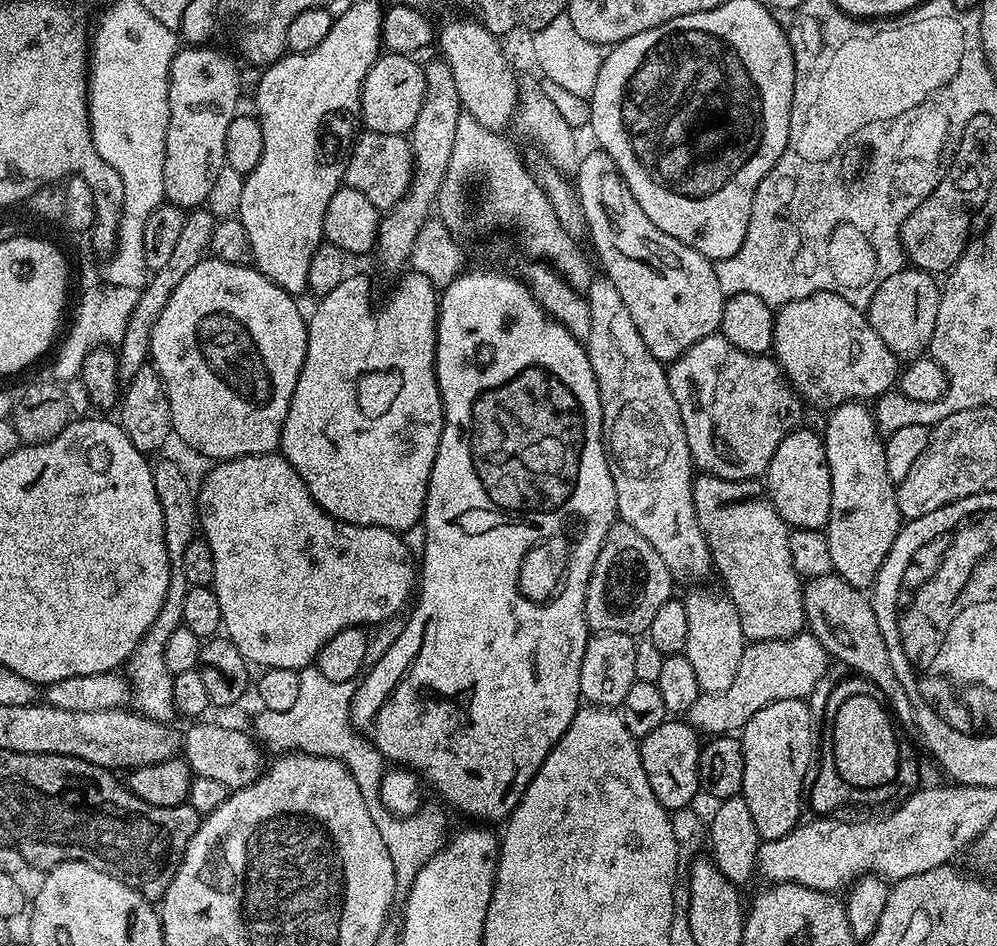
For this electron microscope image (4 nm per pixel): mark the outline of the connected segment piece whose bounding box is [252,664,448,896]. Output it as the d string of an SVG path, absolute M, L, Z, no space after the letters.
M314 664L299 671L297 701L286 711L266 711L261 709L254 720L253 737L263 747L274 754L302 752L308 756L326 756L341 762L358 784L368 804L371 818L387 853L394 865L395 892L405 896L421 866L440 852L448 838L446 818L436 808L421 807L409 816L397 816L381 803L380 782L386 771L386 761L375 745L365 740L363 735L351 725L351 700L356 692L356 684L330 682Z

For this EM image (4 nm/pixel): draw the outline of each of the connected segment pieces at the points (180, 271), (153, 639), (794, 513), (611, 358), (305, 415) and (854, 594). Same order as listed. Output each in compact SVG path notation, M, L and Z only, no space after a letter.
M206 208L191 209L186 215L182 234L178 237L178 243L173 250L171 257L162 266L162 270L151 273L150 279L143 288L140 289L138 306L134 306L134 314L130 314L126 334L122 334L118 345L118 363L120 365L120 379L126 382L138 374L138 370L150 360L150 338L154 330L154 322L162 310L166 310L166 302L170 302L170 294L174 294L174 289L178 287L178 282L194 270L200 261L205 259L208 247L210 246L210 234L214 234L216 219Z
M179 570L173 571L170 578L170 586L166 590L166 602L162 602L162 610L158 618L154 618L154 626L150 626L148 633L144 635L144 641L139 644L132 656L126 663L126 679L130 685L130 696L143 715L149 716L154 720L171 721L172 712L177 711L176 703L172 697L172 678L170 670L166 670L166 638L174 634L174 630L181 627L182 624L182 602L186 598L189 590L189 584L186 582L186 574Z
M797 427L778 442L778 450L774 450L766 473L766 491L778 514L793 529L823 529L828 522L832 497L830 466L826 462L823 439L804 427Z
M600 274L592 280L586 299L590 312L590 334L586 347L602 404L604 452L608 455L610 474L614 478L616 515L623 523L634 526L634 530L638 530L638 534L642 534L642 538L658 550L658 558L666 562L670 574L677 581L704 580L708 571L713 571L714 565L708 539L694 510L694 465L690 446L686 442L686 430L682 426L680 407L674 394L670 394L665 365L654 358L650 350L646 350L646 342L642 342L642 334L638 334L638 326L634 326L634 318L630 318L626 302L622 302L622 294L614 290L614 282L610 282L607 276Z
M409 271L396 284L396 289L388 296L388 301L372 313L372 288L364 276L345 275L338 287L330 290L330 294L319 297L316 309L308 321L308 345L306 358L302 362L302 370L298 374L298 382L294 386L294 394L290 398L288 413L282 426L279 451L298 470L302 482L310 490L314 502L324 512L329 512L336 520L347 524L362 526L378 526L388 528L392 532L403 534L408 528L421 523L424 515L424 503L428 497L430 474L434 470L434 458L438 454L438 442L444 429L444 404L440 400L440 387L436 381L436 313L438 311L438 289L430 278L422 273Z
M835 574L809 580L803 589L805 623L812 636L818 638L819 644L831 659L854 668L870 680L884 694L883 699L897 725L903 731L905 729L915 733L917 726L913 703L894 672L894 664L890 662L890 654L882 638L871 599L861 589L850 586Z

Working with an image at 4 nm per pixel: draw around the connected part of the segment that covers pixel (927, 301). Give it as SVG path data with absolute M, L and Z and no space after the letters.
M906 266L898 274L890 274L890 278L874 290L874 298L870 298L866 309L870 326L874 326L878 338L882 338L882 342L886 342L888 349L901 361L911 362L928 352L934 322L938 322L938 302L942 291L936 280L931 272Z

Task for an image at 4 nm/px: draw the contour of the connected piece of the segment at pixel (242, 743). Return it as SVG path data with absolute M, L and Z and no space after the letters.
M204 722L193 723L196 725L188 733L185 731L182 736L183 759L187 760L188 767L196 776L214 778L230 790L245 788L259 780L261 772L266 767L265 753L247 731L239 732L238 729L227 728L224 724L200 723Z

